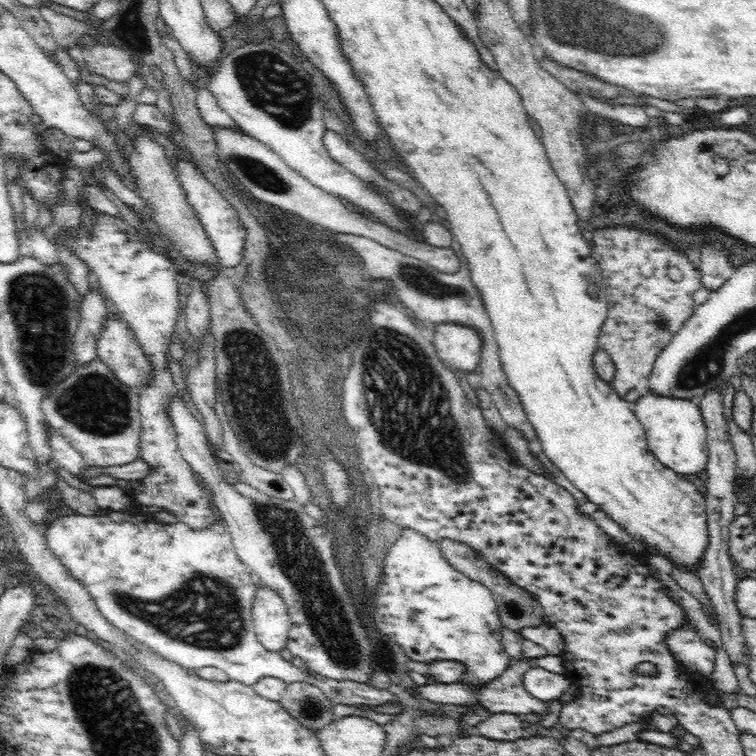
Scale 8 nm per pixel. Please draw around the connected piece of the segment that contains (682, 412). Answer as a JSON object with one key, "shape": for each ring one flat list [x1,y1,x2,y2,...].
{"shape":[[645,392,633,403,633,414,644,427,645,446,657,462,664,463,669,470,681,475,706,470,708,429,695,400]]}

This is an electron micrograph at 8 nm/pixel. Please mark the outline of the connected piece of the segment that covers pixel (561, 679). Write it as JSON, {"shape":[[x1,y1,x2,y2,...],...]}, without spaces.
{"shape":[[539,667,525,672,522,680,523,687,544,702,559,699,571,686,565,676]]}

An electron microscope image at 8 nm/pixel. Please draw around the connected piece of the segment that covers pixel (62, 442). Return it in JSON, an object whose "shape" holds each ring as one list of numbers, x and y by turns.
{"shape":[[49,430,49,445,52,460,60,466,62,472,71,479,82,474,87,464,82,455,56,430]]}

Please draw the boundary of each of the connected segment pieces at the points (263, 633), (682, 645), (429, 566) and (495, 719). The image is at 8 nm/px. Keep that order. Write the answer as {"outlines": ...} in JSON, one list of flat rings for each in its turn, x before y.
{"outlines":[[[269,588,257,590,252,604,252,626,257,642,268,651,285,649,292,623,285,614,284,599]],[[672,629,665,638,665,643,671,654,680,660,681,664,695,672,702,672,708,679,712,678,715,668,716,650,704,643,696,630]],[[408,528,403,529,402,540,398,540,398,544,388,552,384,560,386,576,378,588,378,610,372,614,372,620,374,626,388,638,392,638,417,665,440,660,464,664,467,670,464,671,464,680,460,684,467,690,476,690,506,671,511,659,501,643,502,626,490,590,463,572,456,571,446,557,438,542]],[[491,714,480,721,474,731,492,740,514,741,525,737,524,729,515,714]]]}

